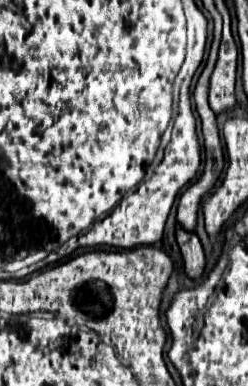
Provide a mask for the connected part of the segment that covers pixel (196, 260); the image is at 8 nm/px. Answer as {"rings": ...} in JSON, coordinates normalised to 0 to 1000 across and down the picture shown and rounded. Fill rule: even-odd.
{"rings":[[[714,583],[706,614],[714,614],[722,645],[730,645],[738,671],[746,671],[746,702],[754,702],[754,712],[778,718],[778,723],[810,718],[819,692],[827,692],[827,661],[819,661],[819,640],[802,630],[802,614],[778,598],[730,593],[730,583]]]}

